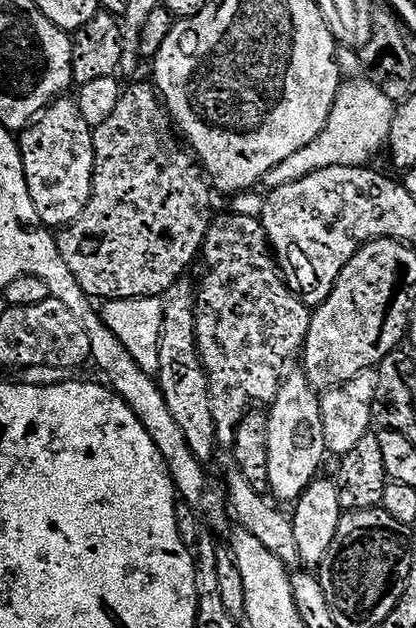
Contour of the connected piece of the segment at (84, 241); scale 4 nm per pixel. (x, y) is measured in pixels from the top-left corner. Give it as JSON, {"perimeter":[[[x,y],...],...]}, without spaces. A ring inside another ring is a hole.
{"perimeter":[[[149,81],[147,82],[138,82],[135,86],[127,85],[122,91],[122,99],[120,104],[116,106],[116,112],[112,112],[112,116],[108,116],[108,120],[104,120],[101,127],[94,130],[94,186],[90,202],[84,208],[82,215],[57,235],[58,247],[68,264],[68,268],[74,274],[74,279],[94,300],[99,300],[98,298],[102,298],[101,300],[156,298],[165,295],[174,286],[179,285],[181,278],[178,277],[193,264],[194,257],[197,254],[199,257],[200,251],[205,247],[206,233],[210,230],[212,215],[215,213],[215,191],[212,189],[212,182],[207,171],[199,165],[195,155],[185,145],[182,147],[178,143],[178,138],[174,135],[173,128],[170,127],[170,118],[166,115],[167,107],[164,105],[159,91]]]}

